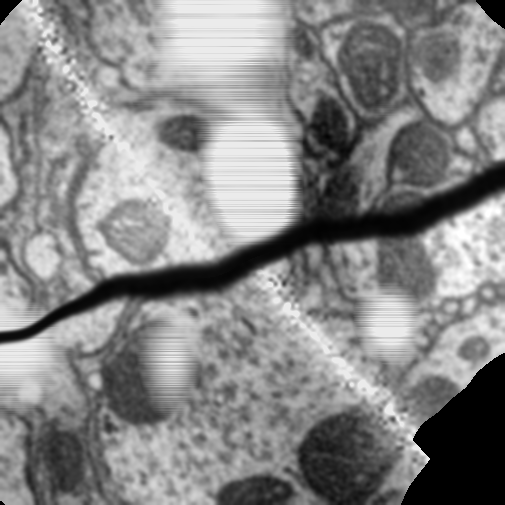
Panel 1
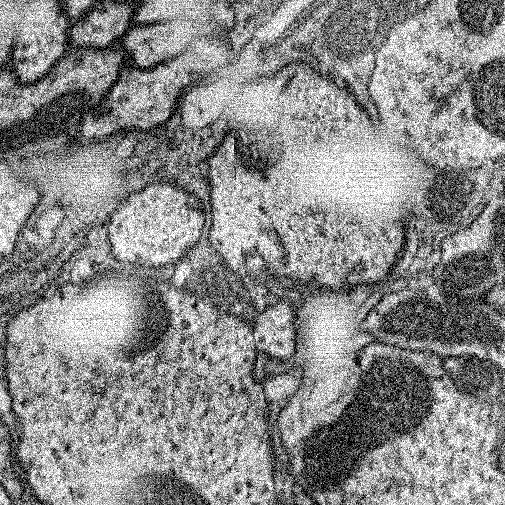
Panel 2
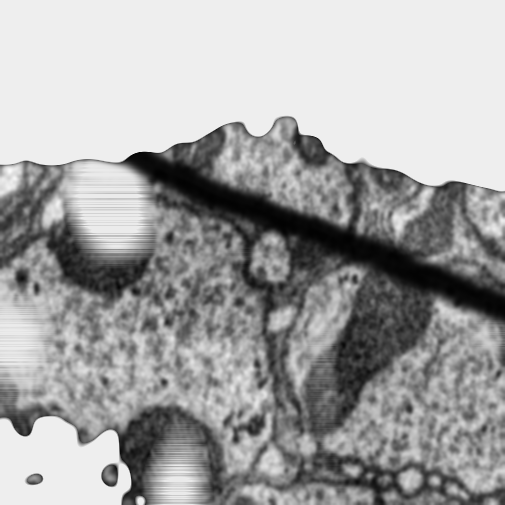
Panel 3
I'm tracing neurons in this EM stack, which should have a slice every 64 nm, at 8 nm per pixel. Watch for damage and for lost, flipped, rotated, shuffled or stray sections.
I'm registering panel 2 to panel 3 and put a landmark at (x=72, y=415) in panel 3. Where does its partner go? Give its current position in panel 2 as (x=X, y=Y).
(x=77, y=468)

